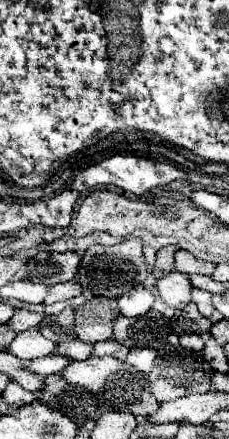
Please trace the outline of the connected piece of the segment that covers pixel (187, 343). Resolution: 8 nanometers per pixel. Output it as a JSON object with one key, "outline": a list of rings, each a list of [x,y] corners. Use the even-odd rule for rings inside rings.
{"outline":[[[187,334],[179,337],[180,345],[183,345],[185,349],[191,349],[191,351],[200,352],[204,348],[204,342],[199,335]]]}

